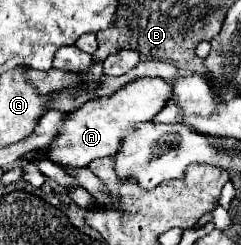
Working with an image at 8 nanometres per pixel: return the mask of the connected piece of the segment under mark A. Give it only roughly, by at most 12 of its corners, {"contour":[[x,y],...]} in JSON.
{"contour":[[139,78],[69,112],[41,150],[61,168],[113,156],[171,96]]}

